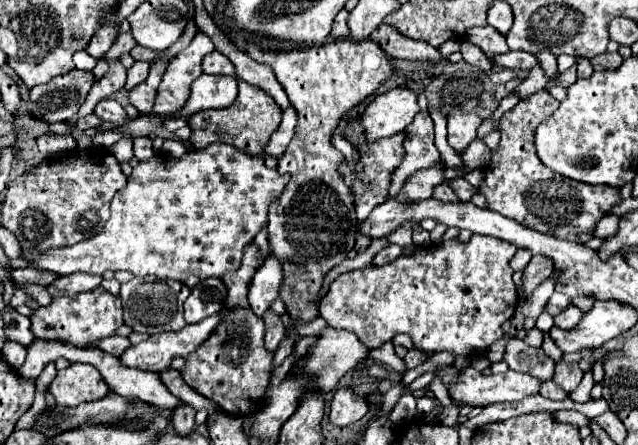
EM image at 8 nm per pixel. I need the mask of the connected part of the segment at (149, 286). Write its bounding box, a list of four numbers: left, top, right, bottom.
[119,276,191,334]

